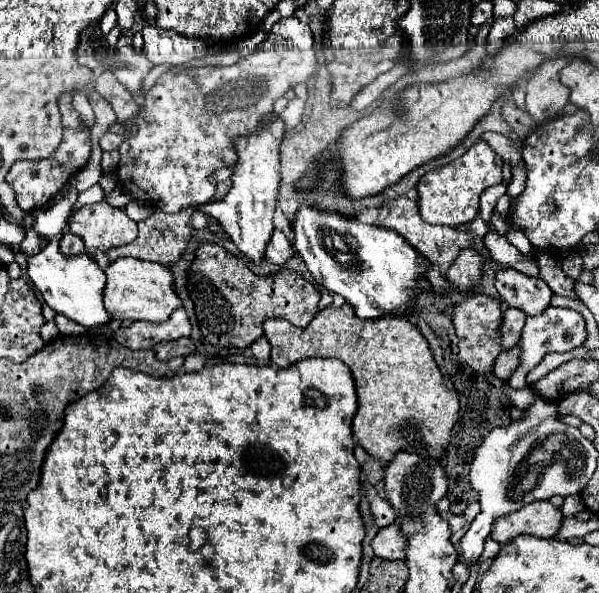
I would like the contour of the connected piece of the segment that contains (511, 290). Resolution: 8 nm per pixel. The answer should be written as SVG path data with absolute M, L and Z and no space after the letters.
M514 268L498 272L496 288L508 306L526 312L528 316L542 314L542 310L550 306L550 300L554 296L544 280L524 276Z

